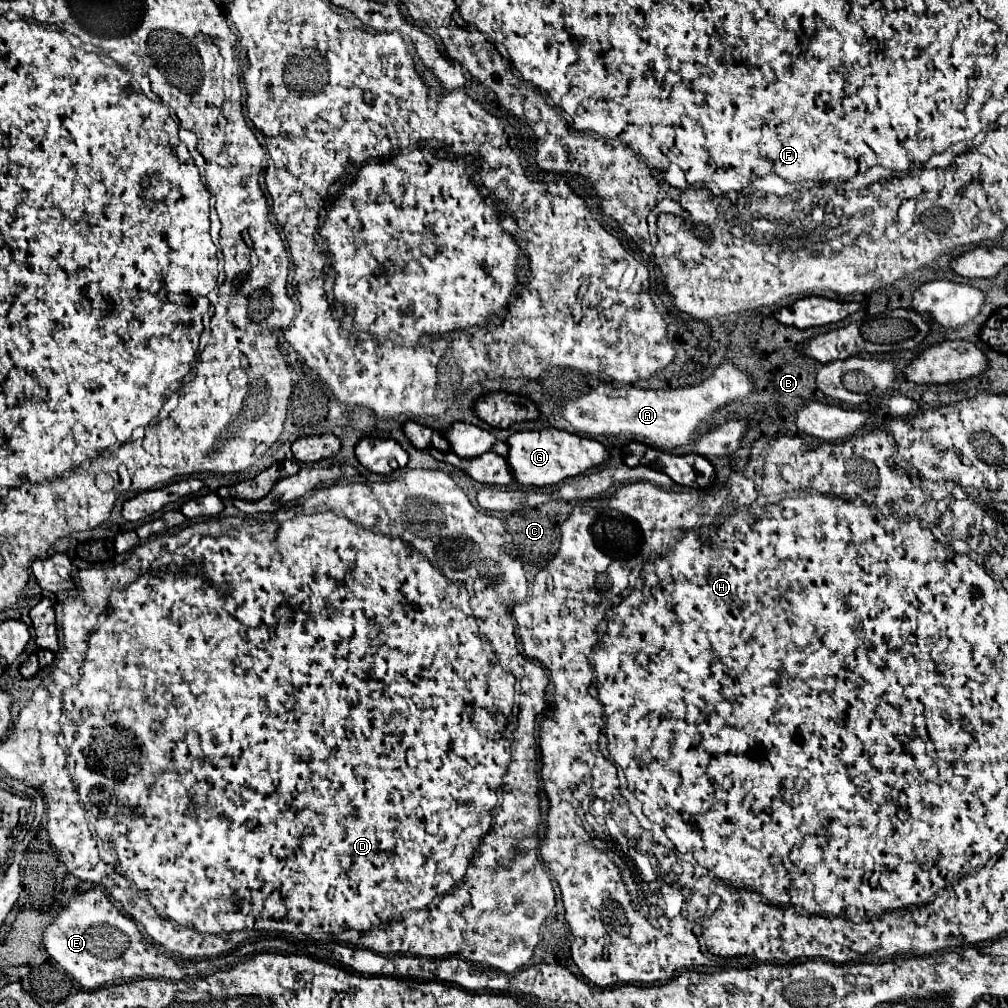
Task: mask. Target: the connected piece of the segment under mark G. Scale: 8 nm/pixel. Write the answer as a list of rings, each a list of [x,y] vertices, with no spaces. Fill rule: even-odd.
[[[556,428],[516,432],[506,440],[506,444],[508,444],[506,462],[514,472],[514,480],[518,484],[530,484],[530,486],[552,486],[562,482],[564,478],[578,476],[588,468],[600,466],[604,460],[608,460],[608,452],[600,442]]]

